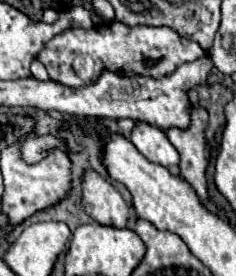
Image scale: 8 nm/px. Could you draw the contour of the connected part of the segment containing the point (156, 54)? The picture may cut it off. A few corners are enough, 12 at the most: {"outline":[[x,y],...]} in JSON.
{"outline":[[168,26],[72,28],[38,60],[86,86],[104,68],[152,78],[208,52]]}

